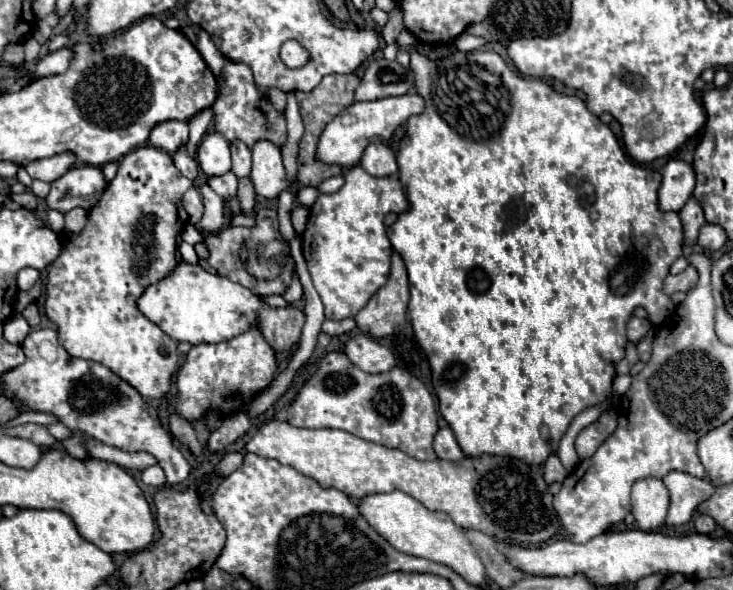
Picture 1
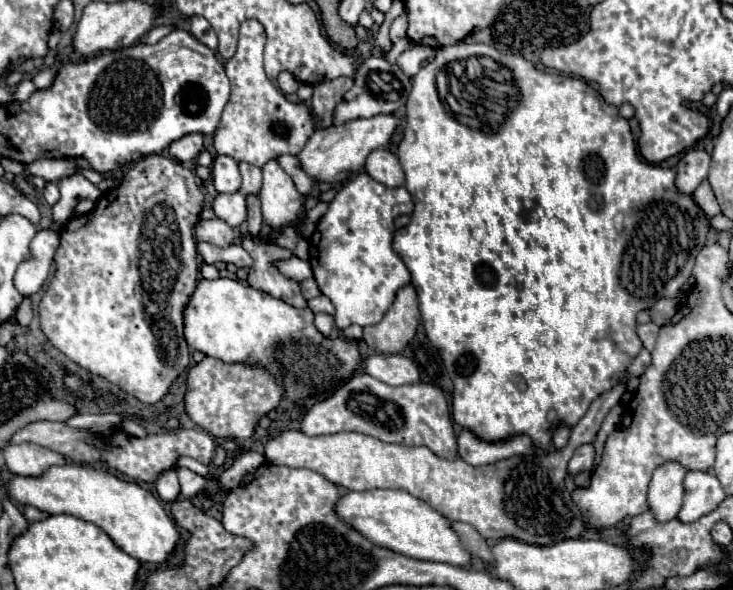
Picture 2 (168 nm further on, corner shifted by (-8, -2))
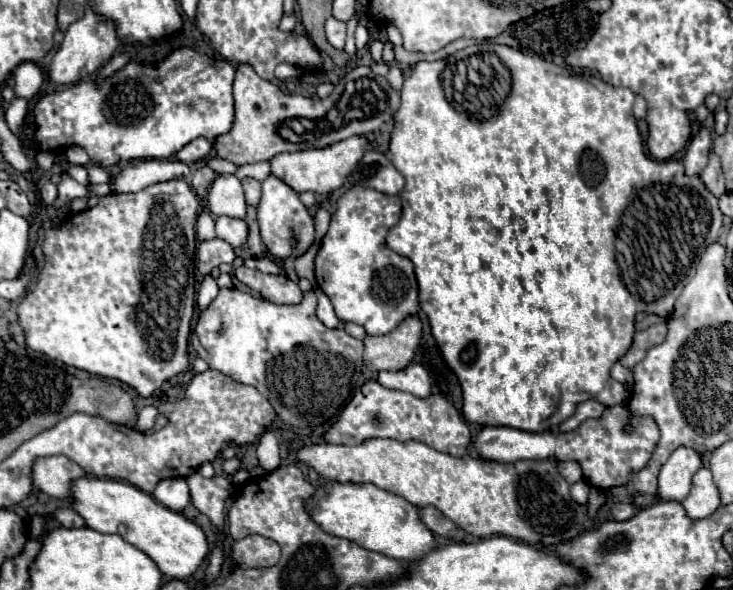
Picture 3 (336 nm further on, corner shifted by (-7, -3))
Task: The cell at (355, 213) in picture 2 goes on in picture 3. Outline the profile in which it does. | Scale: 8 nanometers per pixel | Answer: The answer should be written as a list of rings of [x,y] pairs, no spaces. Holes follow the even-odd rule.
[[[354,185],[336,203],[328,233],[316,255],[316,283],[334,305],[342,323],[358,323],[368,335],[392,331],[404,315],[418,313],[418,285],[412,261],[386,245],[386,233],[402,213],[398,195],[390,197],[376,189]]]

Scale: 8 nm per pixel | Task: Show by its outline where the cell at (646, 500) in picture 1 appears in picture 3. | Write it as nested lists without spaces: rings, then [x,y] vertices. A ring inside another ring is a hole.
[[[688,447],[676,449],[658,475],[658,499],[684,501],[692,489],[692,475],[702,467],[702,457]]]

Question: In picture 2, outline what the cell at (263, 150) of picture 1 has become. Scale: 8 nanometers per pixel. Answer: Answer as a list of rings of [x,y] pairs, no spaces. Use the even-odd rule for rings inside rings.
[[[275,160],[263,166],[263,188],[259,200],[263,220],[271,230],[283,230],[303,216],[303,196],[297,192],[291,176]]]

